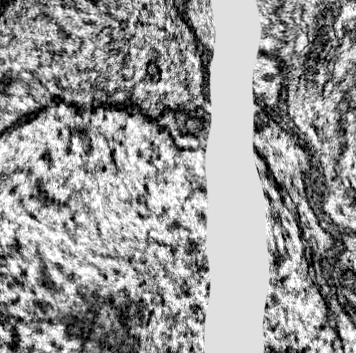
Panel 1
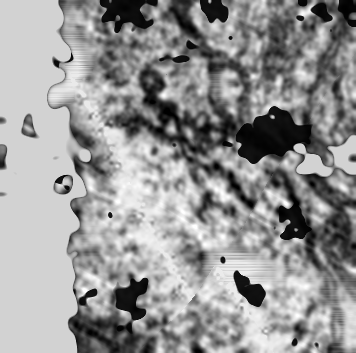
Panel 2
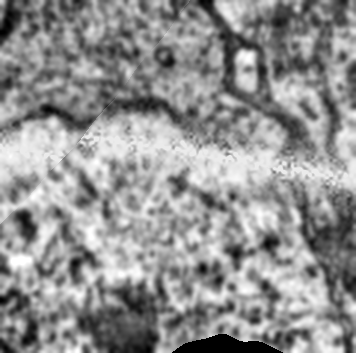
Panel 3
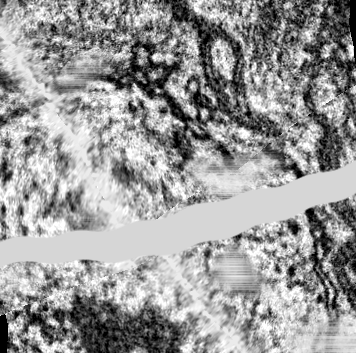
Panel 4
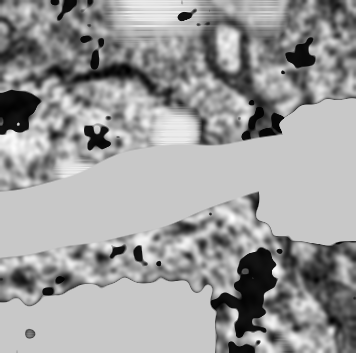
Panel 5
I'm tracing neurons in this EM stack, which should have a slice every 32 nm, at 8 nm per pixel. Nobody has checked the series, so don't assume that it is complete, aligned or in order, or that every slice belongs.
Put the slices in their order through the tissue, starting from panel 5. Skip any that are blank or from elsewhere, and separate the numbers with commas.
5, 3, 1, 2, 4

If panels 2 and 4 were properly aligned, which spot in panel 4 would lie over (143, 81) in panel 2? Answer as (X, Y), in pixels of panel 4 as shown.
(135, 47)

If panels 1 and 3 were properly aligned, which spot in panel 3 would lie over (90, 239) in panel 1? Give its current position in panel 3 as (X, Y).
(125, 225)

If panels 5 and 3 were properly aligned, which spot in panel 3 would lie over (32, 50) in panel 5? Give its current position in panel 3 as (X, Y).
(22, 89)

